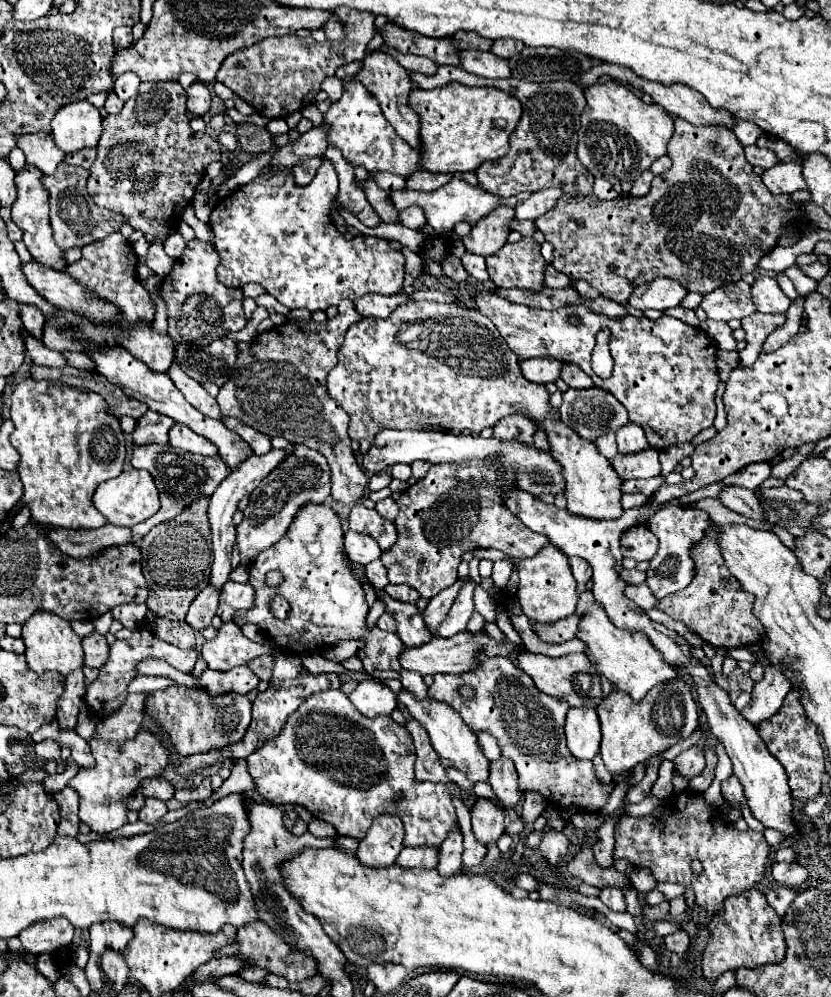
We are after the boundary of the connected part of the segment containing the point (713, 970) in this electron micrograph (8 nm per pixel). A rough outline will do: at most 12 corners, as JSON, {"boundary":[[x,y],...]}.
{"boundary":[[748,889],[712,917],[702,977],[784,959],[782,917]]}

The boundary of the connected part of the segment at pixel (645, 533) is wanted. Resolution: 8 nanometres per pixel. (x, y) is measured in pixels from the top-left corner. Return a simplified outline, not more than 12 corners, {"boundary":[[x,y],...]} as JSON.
{"boundary":[[646,525],[622,535],[620,549],[634,561],[650,561],[658,539]]}

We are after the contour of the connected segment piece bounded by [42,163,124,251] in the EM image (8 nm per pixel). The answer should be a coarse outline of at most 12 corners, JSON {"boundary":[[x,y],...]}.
{"boundary":[[88,171],[42,175],[56,245],[66,251],[120,231],[124,217],[86,193]]}

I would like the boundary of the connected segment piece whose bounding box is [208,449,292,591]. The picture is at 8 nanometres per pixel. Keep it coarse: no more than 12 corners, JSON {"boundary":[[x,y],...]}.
{"boundary":[[292,453],[252,455],[210,497],[210,585],[230,579],[238,501]]}

